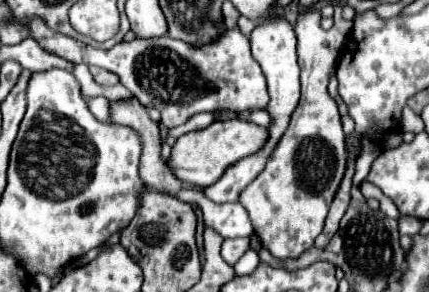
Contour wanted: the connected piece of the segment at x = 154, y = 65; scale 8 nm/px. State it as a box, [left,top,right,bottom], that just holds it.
[20,19,268,129]

